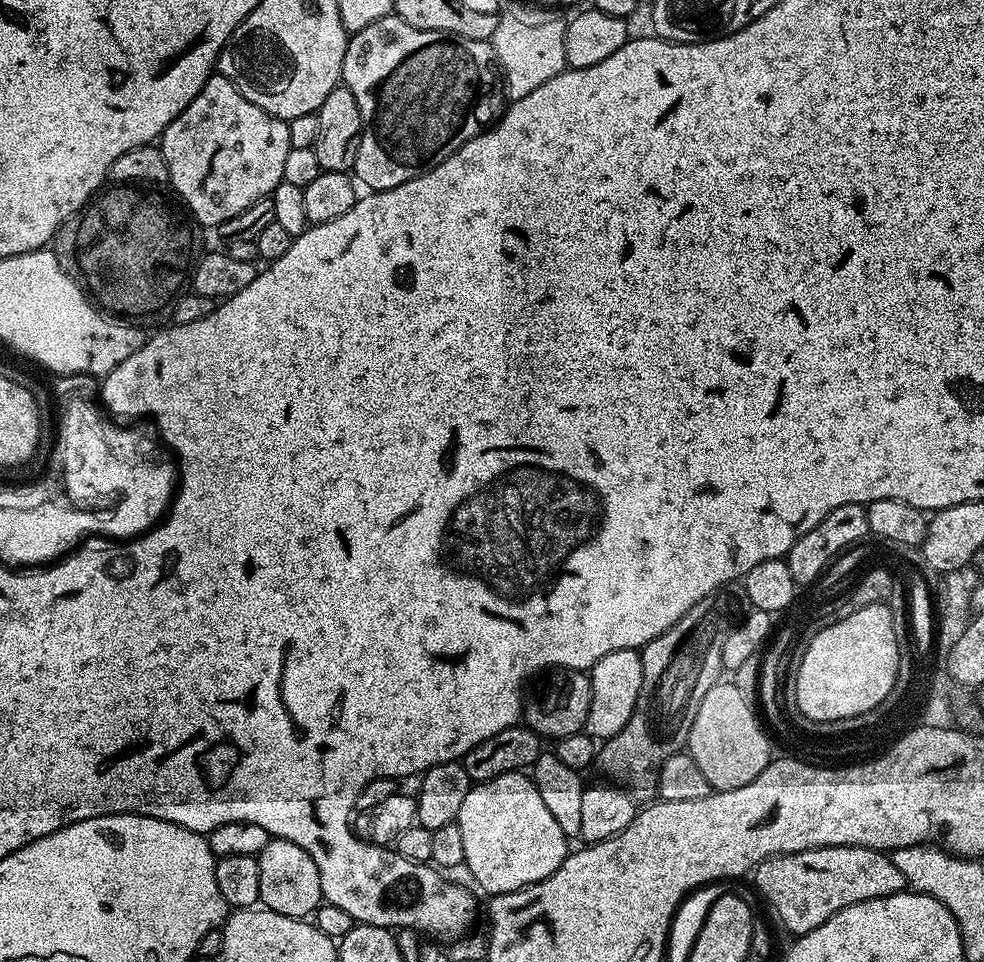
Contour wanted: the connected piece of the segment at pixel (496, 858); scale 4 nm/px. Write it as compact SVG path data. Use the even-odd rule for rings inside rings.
M524 772L473 783L455 823L462 830L462 842L468 852L463 865L487 894L517 892L550 878L570 851L569 837L543 804L531 775Z

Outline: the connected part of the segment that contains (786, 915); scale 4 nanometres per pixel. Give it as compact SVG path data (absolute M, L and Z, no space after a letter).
M811 848L805 852L771 856L754 869L755 876L757 890L793 937L805 936L838 914L838 910L846 910L846 906L893 896L906 888L891 855L873 848Z

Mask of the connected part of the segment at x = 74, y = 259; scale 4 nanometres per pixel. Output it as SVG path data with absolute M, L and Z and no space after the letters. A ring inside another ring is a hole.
M111 186L105 187L103 191L92 197L80 211L75 212L65 224L63 224L54 237L54 251L58 262L62 266L62 270L66 270L66 274L70 274L70 278L79 288L84 289L85 293L105 313L115 314L120 318L127 318L132 322L144 322L140 320L149 320L155 326L163 325L165 322L171 321L174 314L174 306L189 291L192 283L192 270L196 266L198 259L198 251L196 252L196 231L197 225L194 223L191 215L175 199L167 200L163 196L163 191L153 190L148 186Z

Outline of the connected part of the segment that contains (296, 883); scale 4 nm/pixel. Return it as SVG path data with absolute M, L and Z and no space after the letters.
M269 839L268 845L256 857L260 881L260 904L274 910L278 914L308 918L322 904L322 878L318 866L314 866L314 858L302 850L302 846L294 846L289 840Z

